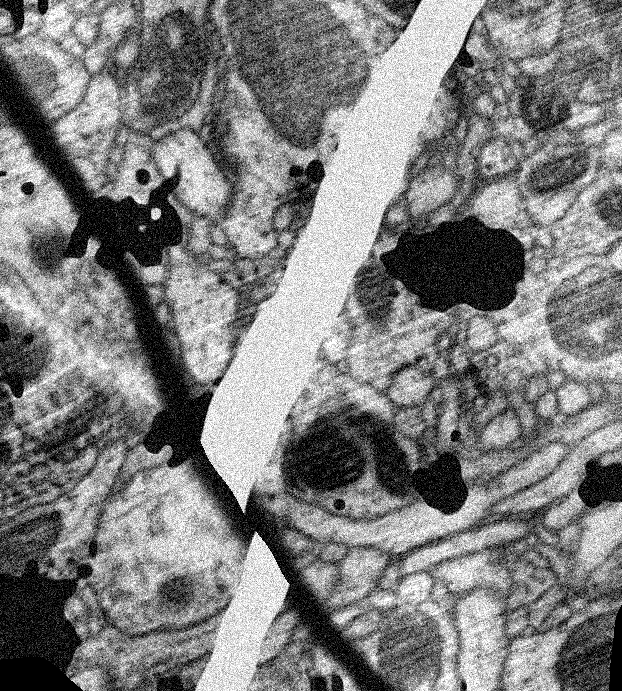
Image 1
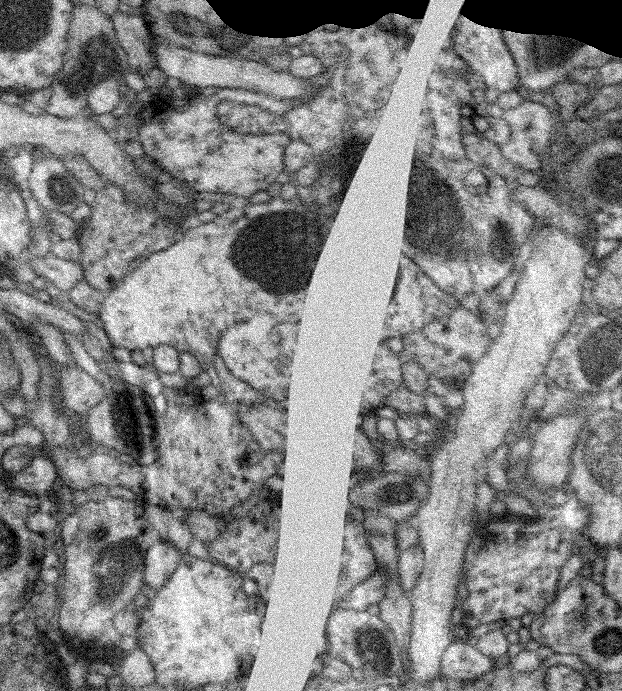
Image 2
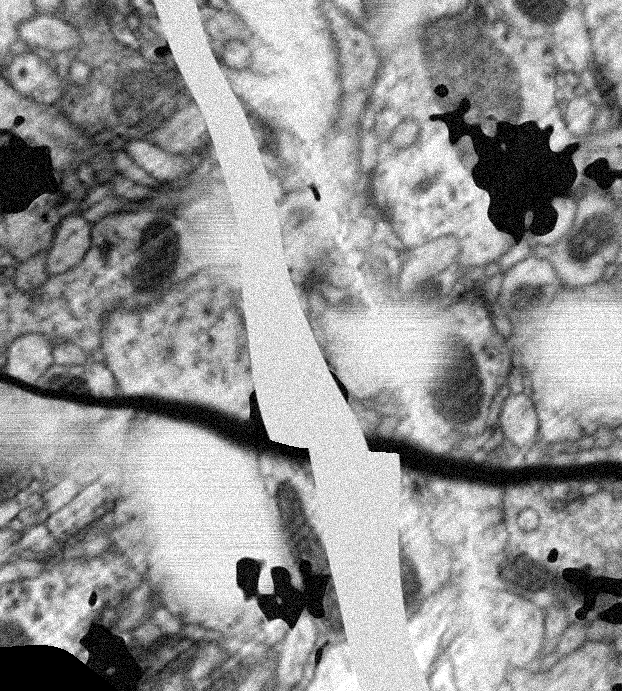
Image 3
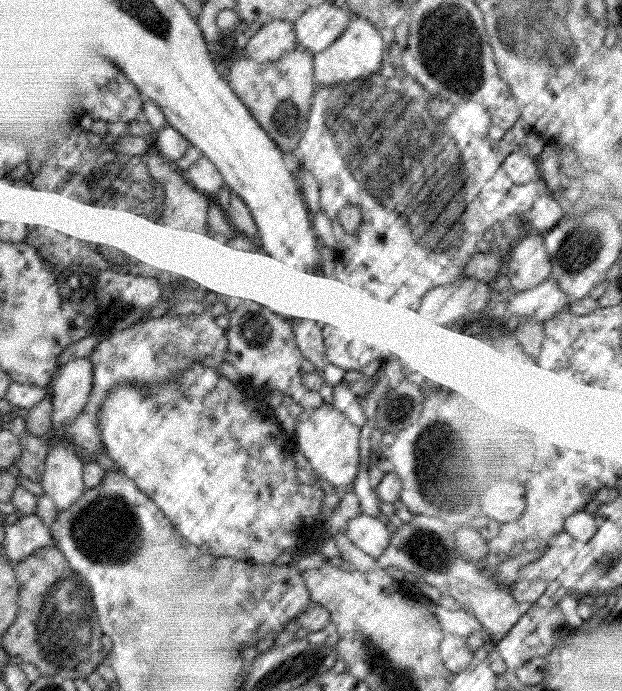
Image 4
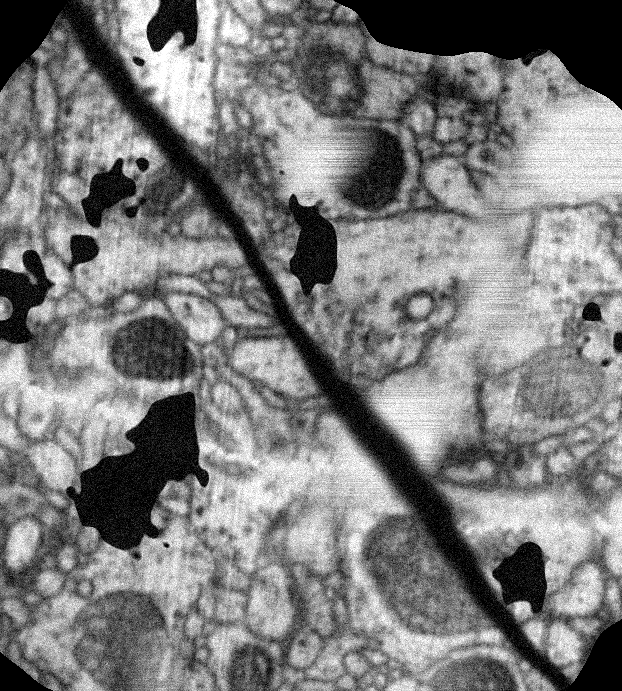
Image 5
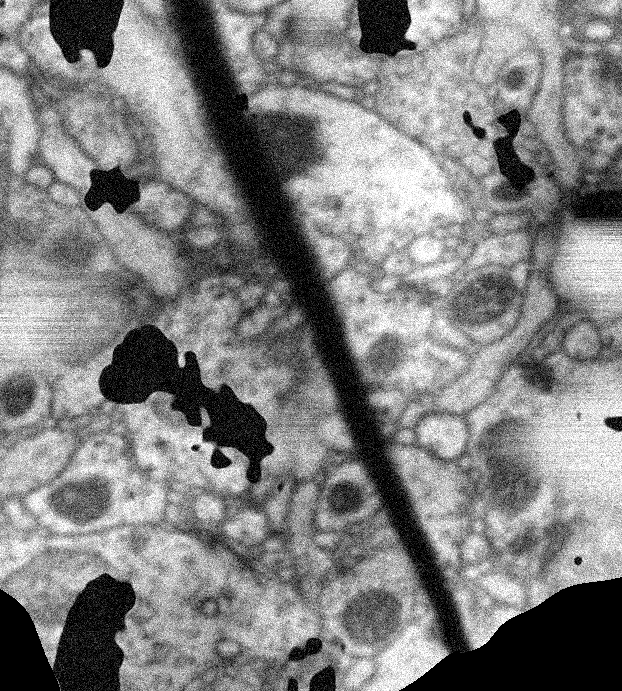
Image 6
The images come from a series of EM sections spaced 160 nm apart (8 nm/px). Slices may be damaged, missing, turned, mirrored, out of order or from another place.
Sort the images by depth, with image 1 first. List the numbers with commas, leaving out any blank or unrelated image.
1, 5, 4, 3, 6, 2

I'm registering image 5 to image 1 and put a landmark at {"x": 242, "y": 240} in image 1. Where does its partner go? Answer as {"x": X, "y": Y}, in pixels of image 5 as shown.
{"x": 330, "y": 423}

